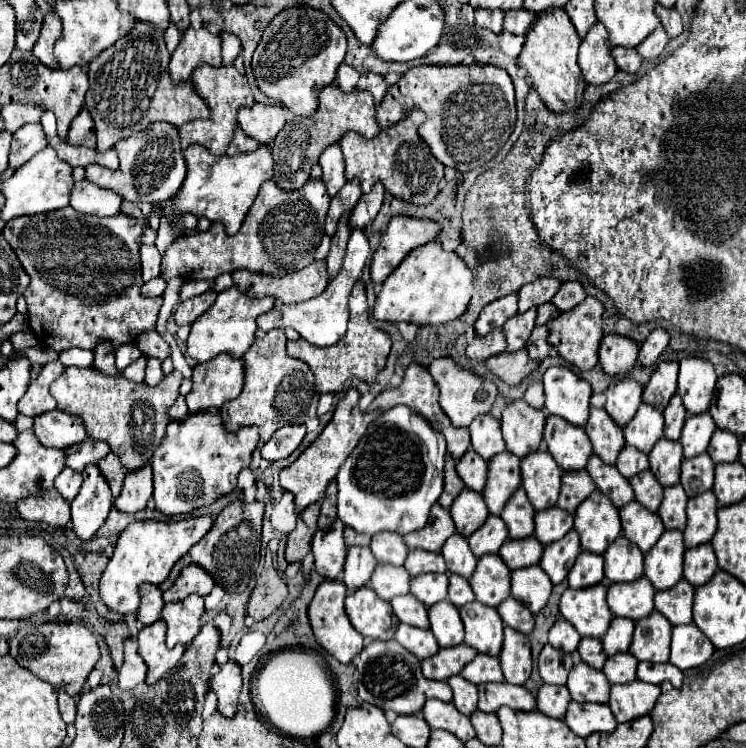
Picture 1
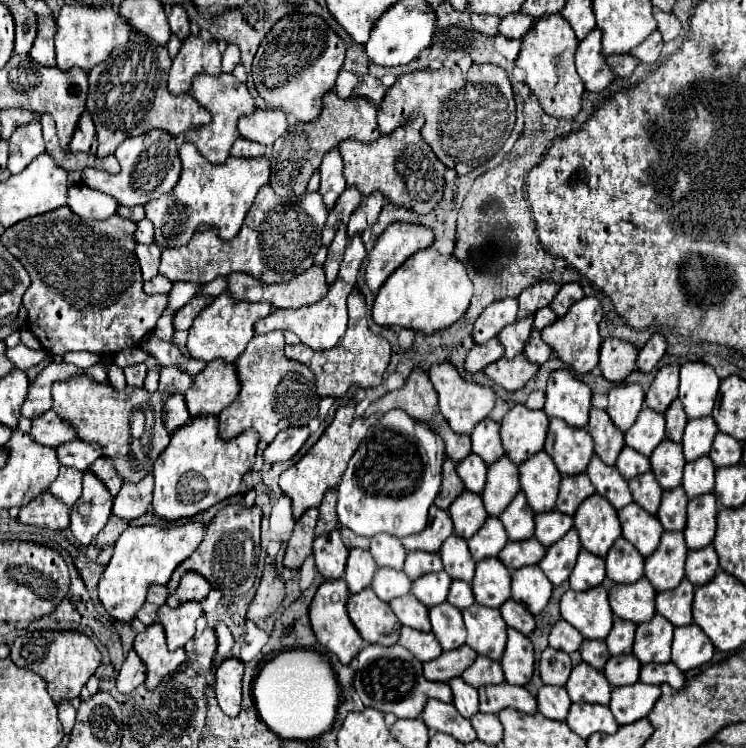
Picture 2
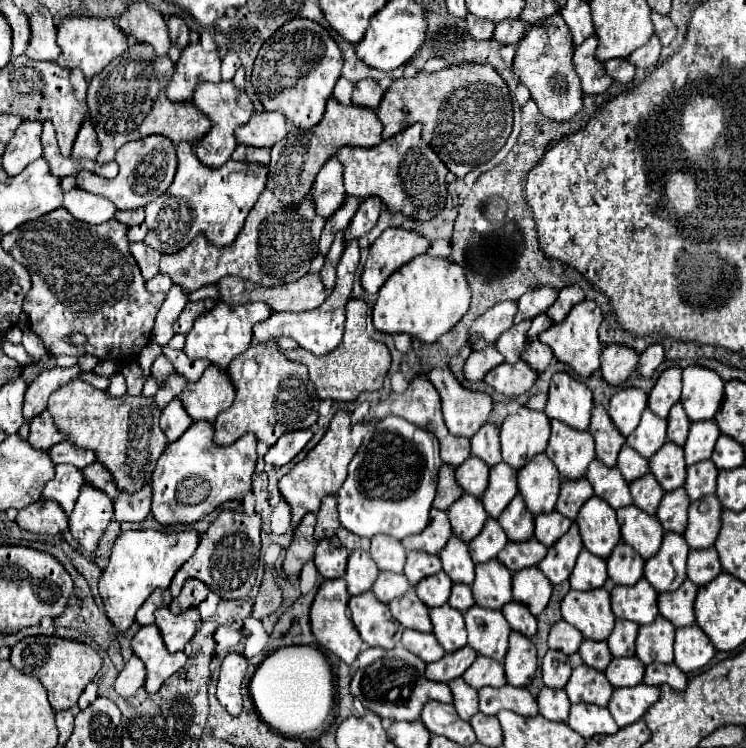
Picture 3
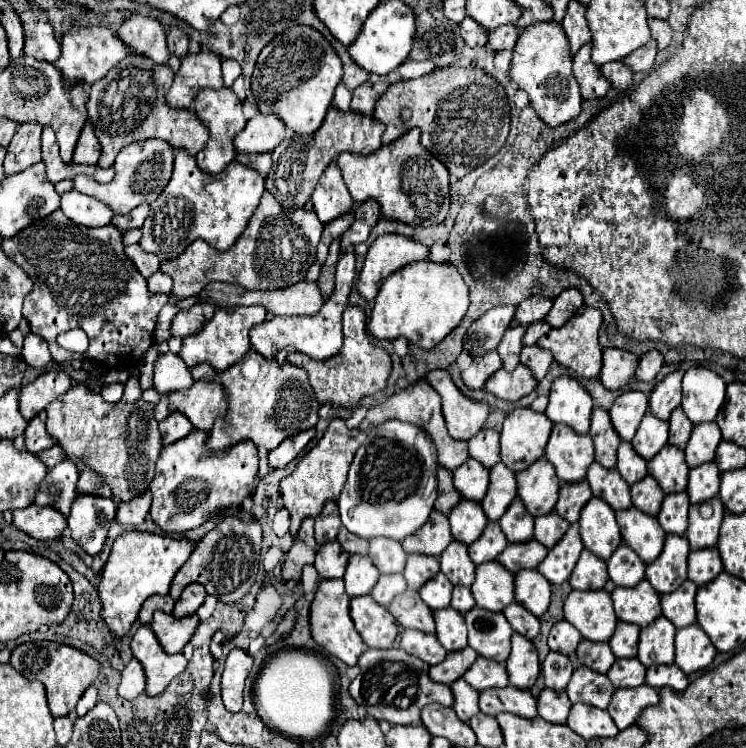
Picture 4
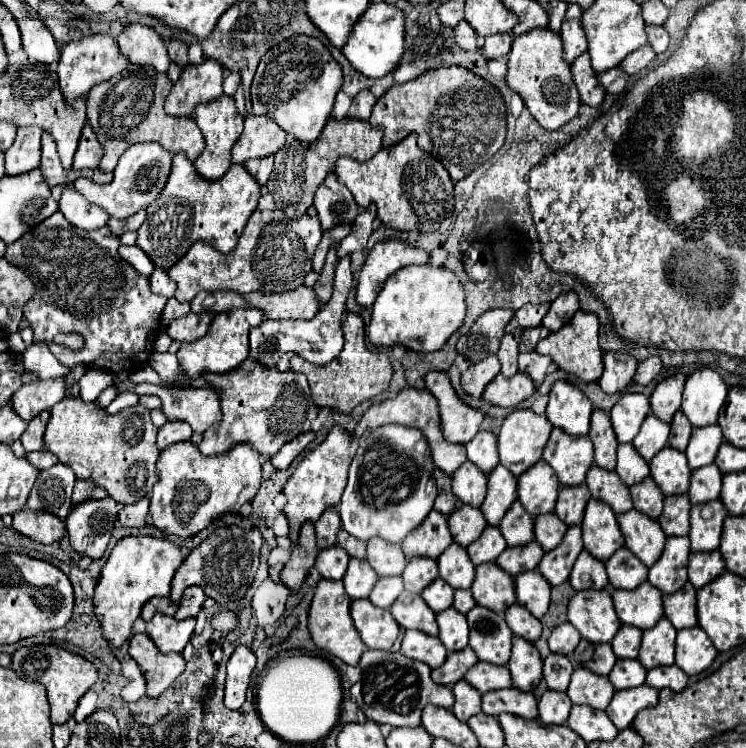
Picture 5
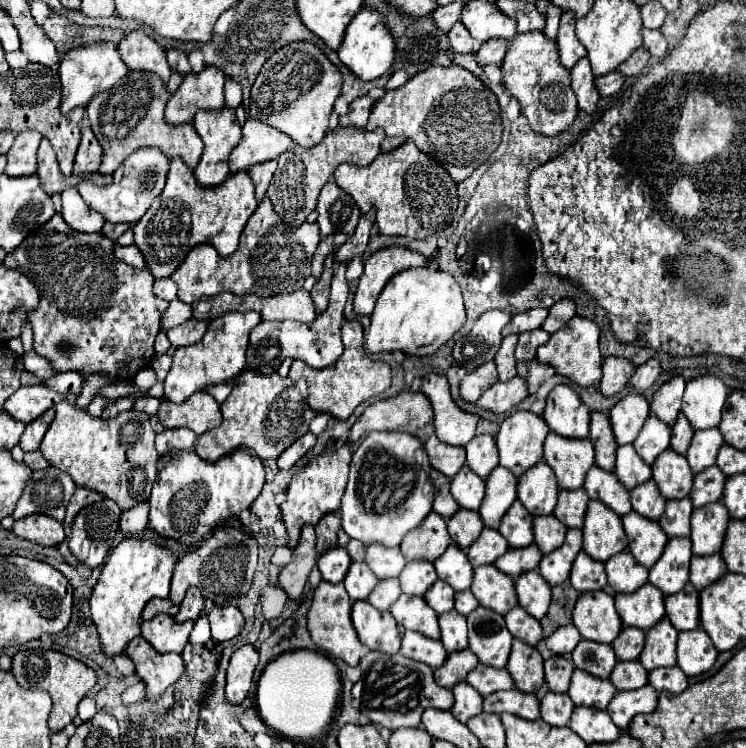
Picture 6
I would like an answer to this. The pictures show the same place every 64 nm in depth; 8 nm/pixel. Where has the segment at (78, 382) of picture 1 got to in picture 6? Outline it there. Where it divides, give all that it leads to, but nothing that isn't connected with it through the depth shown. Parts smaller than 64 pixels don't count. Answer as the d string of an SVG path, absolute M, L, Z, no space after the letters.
M62 400L56 404L56 416L42 440L40 452L52 466L68 472L78 486L86 486L112 498L122 510L128 510L148 500L156 482L156 462L160 454L154 448L156 432L150 426L148 414L140 410L120 412L116 418L104 420L90 416L86 408L76 408Z

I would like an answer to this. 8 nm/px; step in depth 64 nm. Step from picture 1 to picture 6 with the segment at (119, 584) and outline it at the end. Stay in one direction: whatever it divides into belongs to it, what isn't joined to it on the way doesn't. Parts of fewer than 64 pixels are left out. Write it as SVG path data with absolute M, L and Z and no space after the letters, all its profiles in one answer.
M124 538L112 554L106 558L98 584L94 586L90 598L92 620L98 628L102 650L106 656L118 656L126 648L126 644L140 634L140 616L142 608L150 598L166 598L170 592L172 570L178 558L166 546L160 546L146 538Z

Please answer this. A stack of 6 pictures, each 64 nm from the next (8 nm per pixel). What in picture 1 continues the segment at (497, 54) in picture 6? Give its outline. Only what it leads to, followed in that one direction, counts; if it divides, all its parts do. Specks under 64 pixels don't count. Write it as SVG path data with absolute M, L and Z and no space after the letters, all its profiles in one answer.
M526 8L512 10L512 12L506 12L504 30L512 32L512 34L526 34L534 20L536 20L536 14L534 12L528 12Z

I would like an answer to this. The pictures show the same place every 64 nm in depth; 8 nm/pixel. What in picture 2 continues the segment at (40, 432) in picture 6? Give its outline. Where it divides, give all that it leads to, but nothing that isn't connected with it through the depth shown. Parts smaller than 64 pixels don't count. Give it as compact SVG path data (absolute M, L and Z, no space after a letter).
M48 410L42 416L32 420L32 430L30 436L40 442L42 446L50 446L50 448L58 448L64 442L72 442L78 438L76 428L68 422L62 420L56 412Z

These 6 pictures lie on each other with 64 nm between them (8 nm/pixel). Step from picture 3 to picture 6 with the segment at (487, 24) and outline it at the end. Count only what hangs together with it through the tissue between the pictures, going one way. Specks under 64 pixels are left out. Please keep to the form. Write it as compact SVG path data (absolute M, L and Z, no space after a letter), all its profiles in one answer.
M456 22L452 26L452 30L448 32L448 38L450 38L450 44L456 52L472 52L472 46L474 46L474 38L470 36L468 28L464 28L462 22Z

